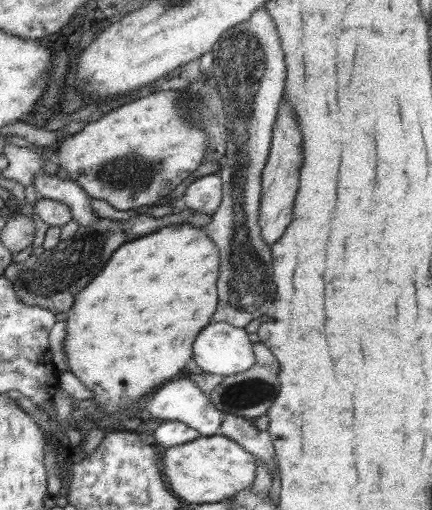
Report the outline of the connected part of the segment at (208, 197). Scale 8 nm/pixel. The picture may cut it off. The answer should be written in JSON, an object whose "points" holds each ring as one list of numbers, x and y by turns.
{"points":[[207,174,196,178,185,189,179,207,191,209,196,215,212,215,221,203,221,176]]}

